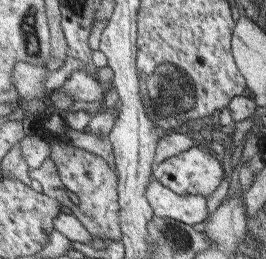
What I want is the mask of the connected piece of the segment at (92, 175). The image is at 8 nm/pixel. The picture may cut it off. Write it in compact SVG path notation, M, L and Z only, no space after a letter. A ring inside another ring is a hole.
M40 124L34 129L34 133L42 136L42 139L48 142L50 148L48 157L56 165L62 187L78 197L78 204L72 204L66 198L64 190L60 188L52 191L52 197L57 198L70 209L71 214L90 232L91 239L96 236L102 239L104 243L112 240L121 241L120 207L118 205L118 195L116 195L116 186L118 186L117 171L110 169L100 156L72 145L70 139L65 135L66 130L64 133L55 134L45 130Z

